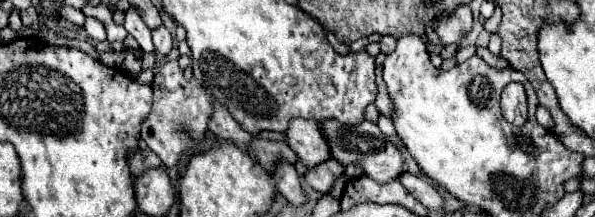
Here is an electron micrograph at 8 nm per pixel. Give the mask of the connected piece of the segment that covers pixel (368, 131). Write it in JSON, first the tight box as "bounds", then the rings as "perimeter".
{"bounds":[322,119,404,183],"perimeter":[[[330,119],[330,121],[322,121],[322,129],[330,143],[332,157],[338,159],[342,165],[348,165],[348,163],[360,165],[360,167],[364,167],[366,175],[378,183],[390,183],[404,173],[402,153],[374,123],[364,121],[358,125],[342,125],[342,123],[336,123]]]}

